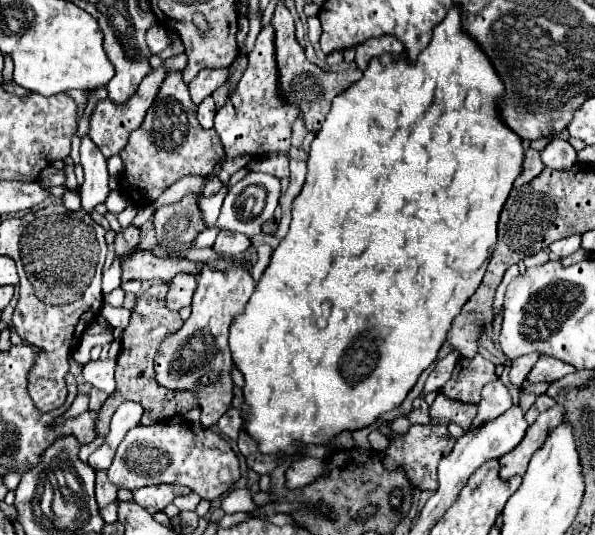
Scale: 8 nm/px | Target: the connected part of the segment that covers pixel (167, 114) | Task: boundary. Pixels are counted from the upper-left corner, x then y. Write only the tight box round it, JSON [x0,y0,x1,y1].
[120,72,224,206]

